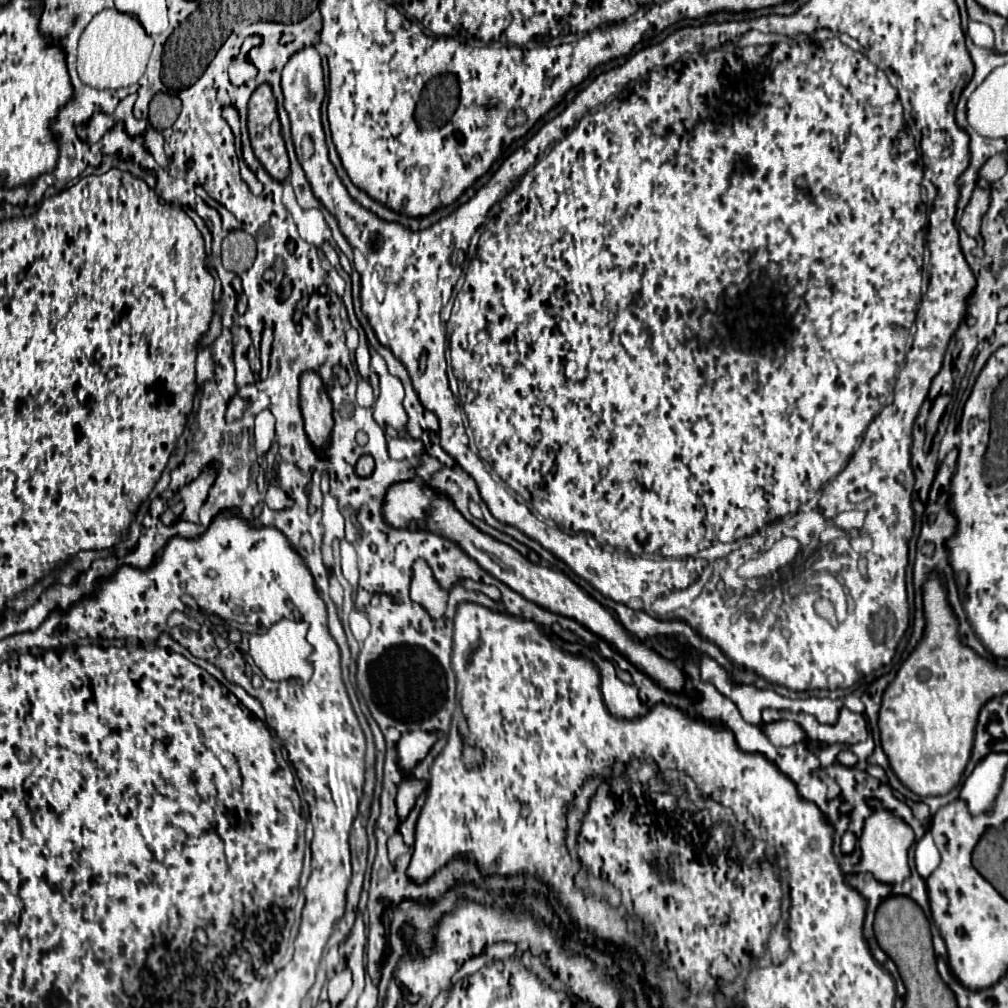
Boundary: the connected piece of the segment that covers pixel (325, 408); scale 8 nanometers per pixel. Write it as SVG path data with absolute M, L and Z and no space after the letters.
M307 370L301 374L299 400L305 418L305 432L309 440L315 444L315 448L323 448L333 428L333 416L331 416L331 400L317 372Z

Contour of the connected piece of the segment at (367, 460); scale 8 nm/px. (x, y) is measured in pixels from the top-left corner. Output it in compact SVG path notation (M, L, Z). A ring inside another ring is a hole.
M361 456L355 464L355 474L359 478L367 478L373 474L373 468L375 468L375 462L373 462L373 456Z

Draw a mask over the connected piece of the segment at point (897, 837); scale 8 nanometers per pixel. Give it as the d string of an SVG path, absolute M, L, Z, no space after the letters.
M877 810L873 812L865 824L863 824L863 834L859 838L859 848L861 848L861 861L854 870L856 872L869 872L873 874L875 880L883 884L899 884L909 876L909 864L907 864L907 850L915 842L915 834L909 824L905 824L901 818L887 810Z

